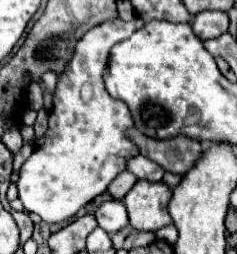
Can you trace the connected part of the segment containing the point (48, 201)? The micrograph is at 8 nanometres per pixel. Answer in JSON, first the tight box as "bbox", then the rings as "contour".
{"bbox":[18,16,144,223],"contour":[[[136,16],[129,22],[122,19],[104,21],[96,27],[92,27],[74,47],[74,53],[68,61],[68,67],[58,75],[56,91],[54,91],[54,107],[52,107],[52,125],[48,127],[48,133],[40,137],[34,143],[32,155],[26,159],[26,163],[20,169],[20,181],[18,181],[18,197],[26,211],[36,213],[46,223],[62,223],[72,219],[86,203],[90,203],[94,197],[104,193],[112,179],[122,173],[128,165],[128,161],[136,155],[140,155],[140,149],[130,141],[128,131],[134,127],[134,119],[130,115],[130,109],[120,99],[114,99],[108,95],[102,71],[108,63],[108,53],[112,45],[118,41],[128,39],[132,33],[144,26],[144,21]]]}

